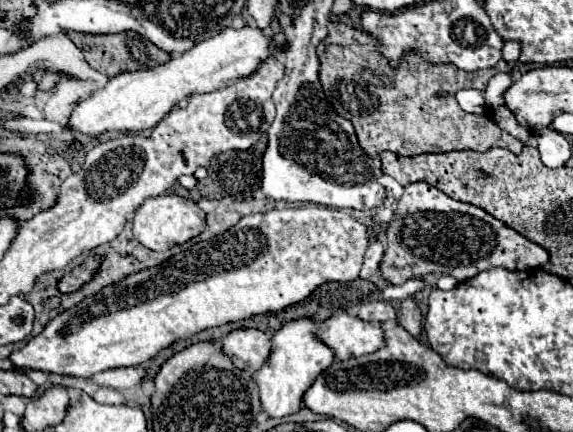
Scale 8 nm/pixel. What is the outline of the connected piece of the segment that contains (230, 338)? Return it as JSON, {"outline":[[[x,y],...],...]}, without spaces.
{"outline":[[[237,329],[223,337],[223,351],[233,359],[235,367],[259,371],[271,351],[271,341],[265,331]]]}

